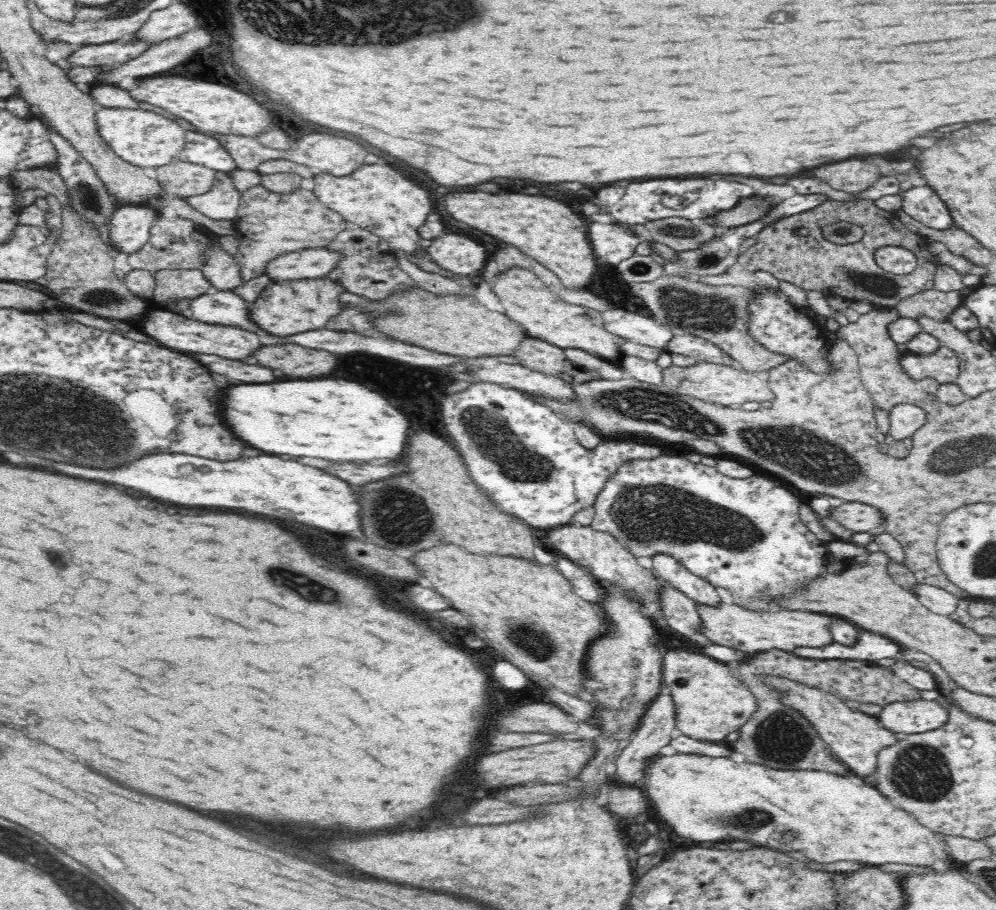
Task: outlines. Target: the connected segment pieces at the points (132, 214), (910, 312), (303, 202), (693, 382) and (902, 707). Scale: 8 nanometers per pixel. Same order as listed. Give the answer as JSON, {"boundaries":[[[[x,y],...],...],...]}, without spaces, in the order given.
{"boundaries":[[[[120,205],[108,220],[105,240],[124,254],[136,252],[148,242],[158,216],[156,210],[146,205]]],[[[932,288],[899,300],[894,308],[900,317],[917,320],[920,315],[928,315],[930,318],[944,321],[948,320],[960,304],[960,291],[942,292]]],[[[260,184],[248,188],[246,192],[241,193],[240,207],[238,207],[236,218],[236,230],[240,236],[240,244],[234,257],[237,258],[240,265],[242,281],[248,282],[250,279],[264,274],[266,265],[277,256],[304,250],[304,248],[326,247],[339,232],[348,227],[350,225],[345,218],[321,204],[313,191],[298,188],[292,193],[278,194],[268,191]]],[[[698,361],[688,367],[670,365],[663,369],[663,384],[678,389],[680,394],[690,395],[698,400],[716,405],[739,407],[748,401],[772,401],[774,397],[769,383],[761,380],[756,373],[744,371],[737,366]]],[[[937,700],[900,701],[882,707],[879,723],[901,736],[915,735],[940,728],[948,720],[948,711]]]]}

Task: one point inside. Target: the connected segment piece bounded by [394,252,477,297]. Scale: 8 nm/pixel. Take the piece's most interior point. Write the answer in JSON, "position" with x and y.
{"position":[439,285]}

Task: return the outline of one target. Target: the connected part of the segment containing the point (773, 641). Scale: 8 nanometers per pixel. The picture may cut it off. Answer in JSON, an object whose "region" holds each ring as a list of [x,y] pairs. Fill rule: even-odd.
{"region":[[[722,601],[717,606],[696,603],[695,607],[702,621],[700,633],[702,637],[706,637],[708,644],[725,646],[750,655],[768,652],[768,650],[792,653],[800,646],[816,648],[816,646],[826,646],[832,642],[832,636],[828,634],[828,624],[832,616],[782,609],[778,606],[767,611],[752,611],[736,603],[727,604]]]}

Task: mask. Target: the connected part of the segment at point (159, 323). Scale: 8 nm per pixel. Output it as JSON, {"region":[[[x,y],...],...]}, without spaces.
{"region":[[[154,310],[148,312],[142,320],[140,320],[140,330],[144,334],[148,334],[150,338],[154,338],[156,342],[174,348],[174,350],[182,350],[182,352],[204,352],[204,354],[218,354],[222,358],[230,358],[230,360],[242,360],[246,356],[250,356],[258,346],[260,340],[256,334],[252,332],[244,332],[240,328],[228,328],[228,326],[216,326],[216,324],[202,324],[184,316],[178,316],[170,310],[162,312],[162,310]]]}

